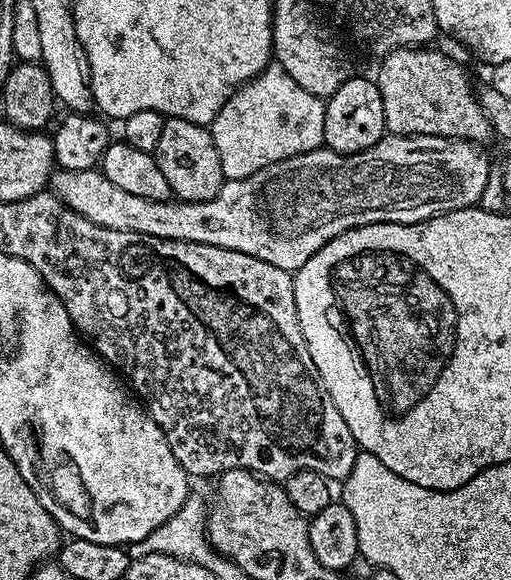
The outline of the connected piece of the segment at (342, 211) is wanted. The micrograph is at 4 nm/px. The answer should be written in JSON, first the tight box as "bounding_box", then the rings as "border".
{"bounding_box":[49,134,493,272],"border":[[[393,134],[384,136],[368,150],[356,154],[338,154],[336,150],[320,148],[269,164],[261,168],[261,172],[253,172],[253,176],[224,181],[217,196],[204,202],[145,200],[145,196],[133,196],[117,188],[117,184],[106,178],[99,168],[56,169],[49,186],[70,210],[98,226],[121,232],[141,232],[145,236],[178,242],[200,242],[206,246],[257,256],[257,260],[265,260],[277,268],[294,272],[305,264],[305,260],[309,260],[309,256],[313,256],[313,252],[325,248],[329,240],[341,236],[346,230],[378,222],[427,222],[454,210],[479,206],[486,181],[493,171],[493,166],[487,163],[486,156],[479,150],[482,149],[476,143],[460,142],[458,138]]]}

